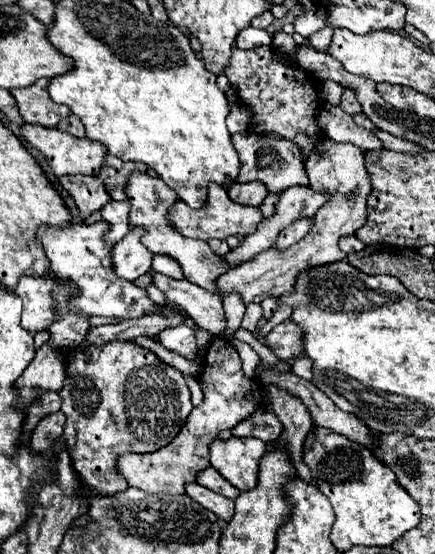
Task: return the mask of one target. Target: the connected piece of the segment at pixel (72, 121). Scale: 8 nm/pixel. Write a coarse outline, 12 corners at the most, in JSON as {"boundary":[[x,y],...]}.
{"boundary":[[73,114],[63,118],[57,128],[79,138],[85,136],[85,126]]}

